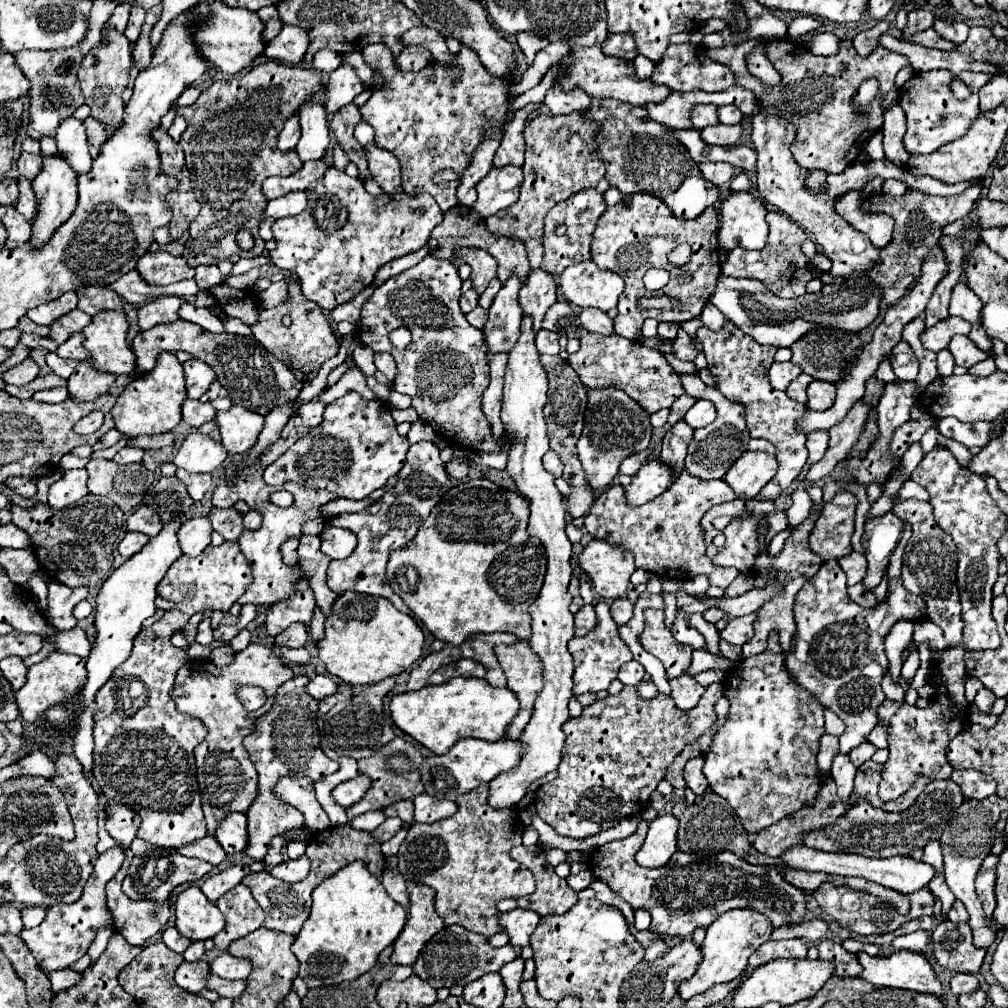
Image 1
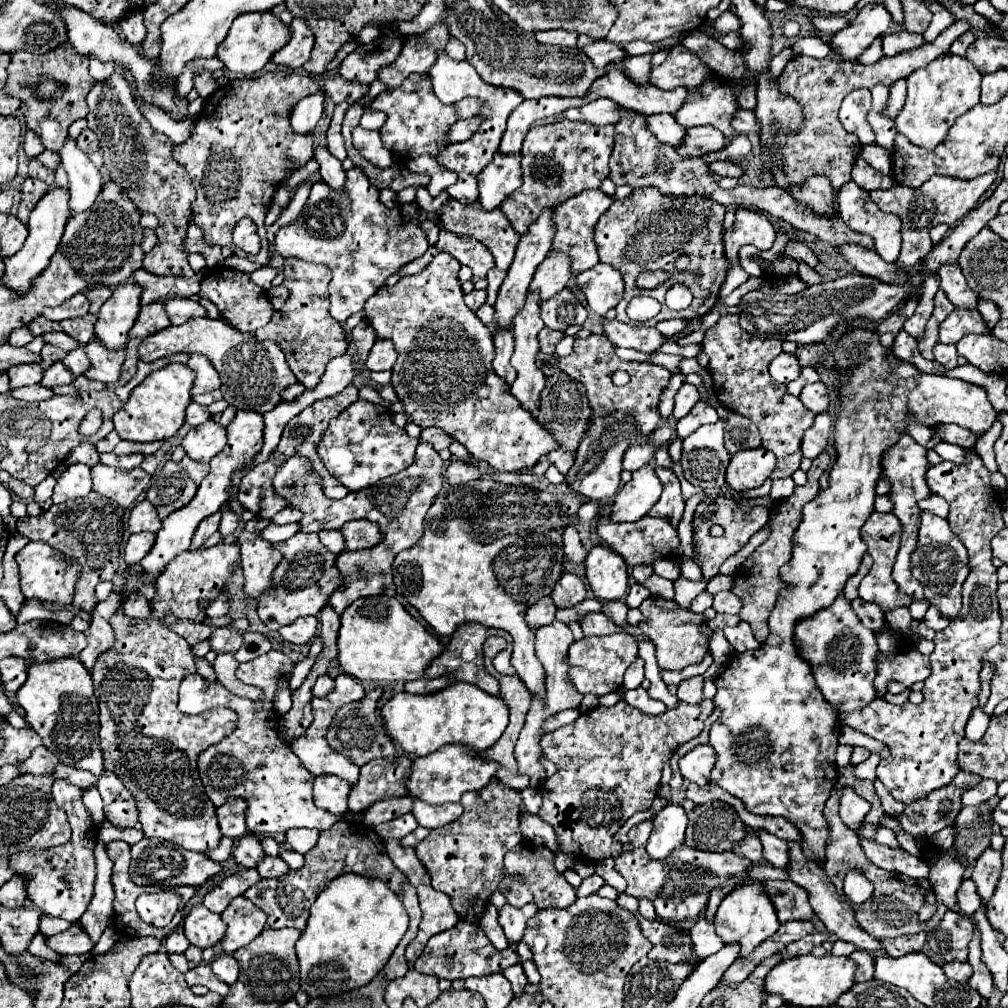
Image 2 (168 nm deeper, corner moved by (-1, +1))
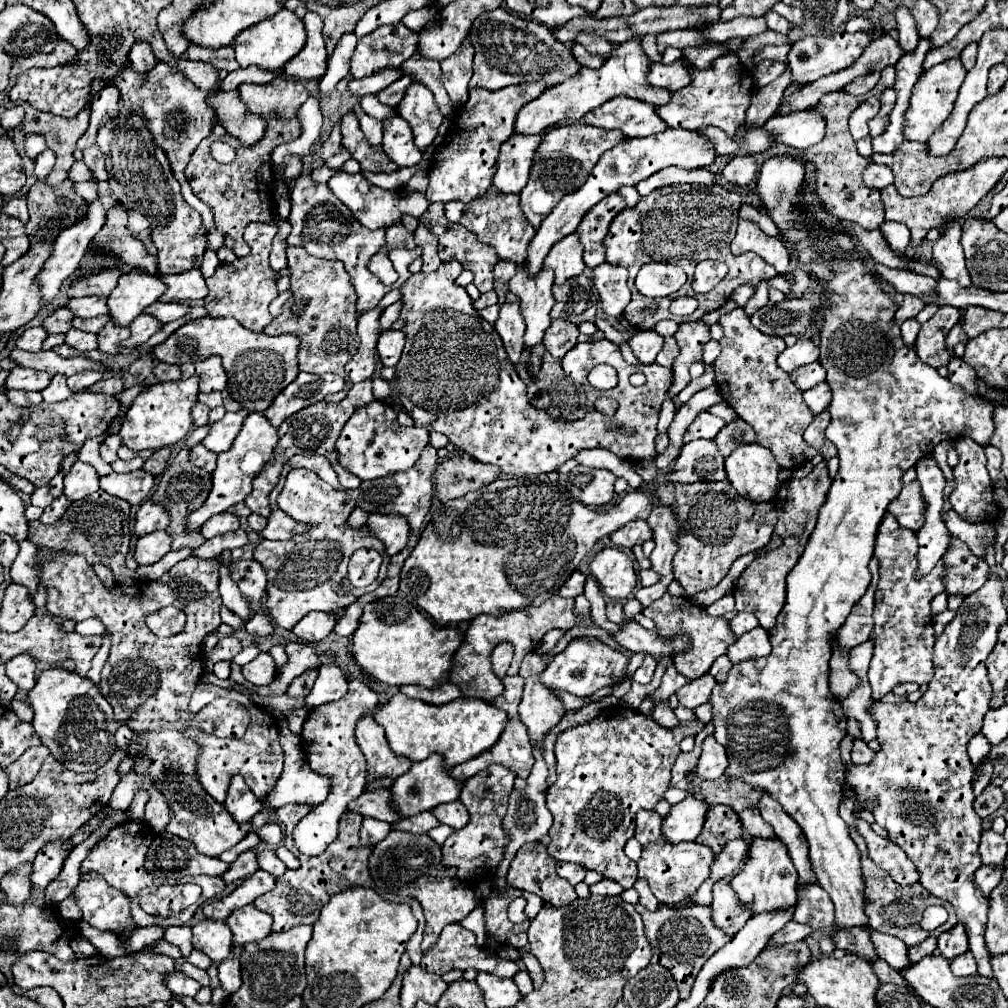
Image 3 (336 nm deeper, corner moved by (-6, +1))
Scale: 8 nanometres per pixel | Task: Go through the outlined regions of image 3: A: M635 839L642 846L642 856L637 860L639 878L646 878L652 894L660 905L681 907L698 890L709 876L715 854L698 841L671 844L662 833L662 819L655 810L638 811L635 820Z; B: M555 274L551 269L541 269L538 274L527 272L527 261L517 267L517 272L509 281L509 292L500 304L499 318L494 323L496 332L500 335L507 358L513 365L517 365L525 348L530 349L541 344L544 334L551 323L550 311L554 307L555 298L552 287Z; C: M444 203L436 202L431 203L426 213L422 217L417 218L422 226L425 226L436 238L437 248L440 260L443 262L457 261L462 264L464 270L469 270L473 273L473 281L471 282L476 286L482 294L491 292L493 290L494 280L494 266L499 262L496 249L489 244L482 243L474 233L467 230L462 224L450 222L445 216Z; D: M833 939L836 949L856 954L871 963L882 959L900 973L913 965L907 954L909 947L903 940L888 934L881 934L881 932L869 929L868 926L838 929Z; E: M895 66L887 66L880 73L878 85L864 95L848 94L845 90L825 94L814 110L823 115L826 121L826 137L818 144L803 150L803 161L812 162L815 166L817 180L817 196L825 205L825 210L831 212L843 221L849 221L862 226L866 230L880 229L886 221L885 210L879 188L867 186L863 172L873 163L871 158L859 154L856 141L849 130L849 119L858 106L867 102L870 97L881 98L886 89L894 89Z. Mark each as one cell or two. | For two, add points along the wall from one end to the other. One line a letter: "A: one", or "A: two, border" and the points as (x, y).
A: one
B: two, border (509, 292), (512, 292), (518, 298), (519, 311), (524, 320), (522, 340), (526, 347)
C: one
D: two, border (871, 930), (871, 942), (879, 958)
E: one

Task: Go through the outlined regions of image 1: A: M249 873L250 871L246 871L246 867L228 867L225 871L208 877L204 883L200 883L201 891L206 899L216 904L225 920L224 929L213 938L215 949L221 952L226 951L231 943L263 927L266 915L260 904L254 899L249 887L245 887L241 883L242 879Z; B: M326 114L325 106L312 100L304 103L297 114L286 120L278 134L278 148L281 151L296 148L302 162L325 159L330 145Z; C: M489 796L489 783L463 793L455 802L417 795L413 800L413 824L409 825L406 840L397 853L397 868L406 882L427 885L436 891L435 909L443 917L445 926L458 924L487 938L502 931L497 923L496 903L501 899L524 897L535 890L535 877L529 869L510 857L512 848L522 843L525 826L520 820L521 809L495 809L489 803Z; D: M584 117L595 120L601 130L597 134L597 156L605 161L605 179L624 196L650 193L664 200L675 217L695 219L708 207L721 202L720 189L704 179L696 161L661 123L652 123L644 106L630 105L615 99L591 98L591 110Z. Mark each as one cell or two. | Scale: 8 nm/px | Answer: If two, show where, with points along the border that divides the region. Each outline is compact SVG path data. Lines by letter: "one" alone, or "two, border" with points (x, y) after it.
A: two, border (240, 883), (228, 890), (215, 903)
B: two, border (297, 114), (300, 136), (295, 145), (296, 147)
C: two, border (455, 801), (457, 810), (450, 816), (434, 822), (418, 822), (413, 824)
D: one

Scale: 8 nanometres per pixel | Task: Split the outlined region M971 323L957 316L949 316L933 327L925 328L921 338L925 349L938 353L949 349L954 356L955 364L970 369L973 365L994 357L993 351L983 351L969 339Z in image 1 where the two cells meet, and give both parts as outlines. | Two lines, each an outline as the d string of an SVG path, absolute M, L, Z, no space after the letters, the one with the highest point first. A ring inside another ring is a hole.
M949 316L933 327L925 328L921 340L925 349L937 354L942 349L947 349L954 335L968 336L970 331L971 323L957 316Z
M958 334L952 337L947 347L954 356L955 364L970 369L973 365L994 357L993 351L983 351L968 336Z

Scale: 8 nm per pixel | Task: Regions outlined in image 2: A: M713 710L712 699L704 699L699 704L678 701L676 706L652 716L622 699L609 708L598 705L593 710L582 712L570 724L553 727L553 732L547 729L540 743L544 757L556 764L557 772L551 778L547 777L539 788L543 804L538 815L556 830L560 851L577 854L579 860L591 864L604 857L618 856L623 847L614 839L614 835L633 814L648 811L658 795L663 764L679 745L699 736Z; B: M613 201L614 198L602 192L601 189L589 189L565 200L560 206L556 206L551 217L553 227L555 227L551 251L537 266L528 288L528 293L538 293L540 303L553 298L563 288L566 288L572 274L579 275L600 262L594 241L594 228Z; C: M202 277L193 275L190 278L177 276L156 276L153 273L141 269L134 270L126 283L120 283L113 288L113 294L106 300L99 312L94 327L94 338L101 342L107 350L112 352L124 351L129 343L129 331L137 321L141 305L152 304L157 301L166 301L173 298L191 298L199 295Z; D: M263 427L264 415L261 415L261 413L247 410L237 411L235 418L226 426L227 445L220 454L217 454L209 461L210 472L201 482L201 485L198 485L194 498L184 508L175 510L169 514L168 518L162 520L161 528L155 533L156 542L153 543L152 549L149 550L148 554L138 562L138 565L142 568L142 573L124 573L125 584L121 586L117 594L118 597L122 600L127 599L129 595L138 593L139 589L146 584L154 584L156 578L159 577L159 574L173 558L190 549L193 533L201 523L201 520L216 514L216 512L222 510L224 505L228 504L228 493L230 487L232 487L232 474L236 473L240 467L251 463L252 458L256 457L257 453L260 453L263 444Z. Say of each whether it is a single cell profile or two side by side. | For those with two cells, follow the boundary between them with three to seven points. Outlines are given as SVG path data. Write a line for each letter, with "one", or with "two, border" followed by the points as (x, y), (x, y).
A: one
B: two, border (551, 251), (564, 253), (568, 257), (572, 273)
C: two, border (129, 281), (134, 282), (141, 289), (140, 305)
D: one

